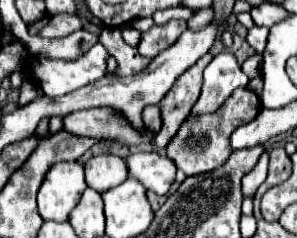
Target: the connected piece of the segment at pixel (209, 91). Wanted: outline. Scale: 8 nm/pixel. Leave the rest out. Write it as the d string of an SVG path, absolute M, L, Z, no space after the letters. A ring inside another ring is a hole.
M220 52L204 70L202 94L190 114L198 116L198 114L208 114L212 110L218 110L218 106L222 106L222 102L236 88L244 88L248 86L248 82L250 78L240 70L236 56L232 52Z

